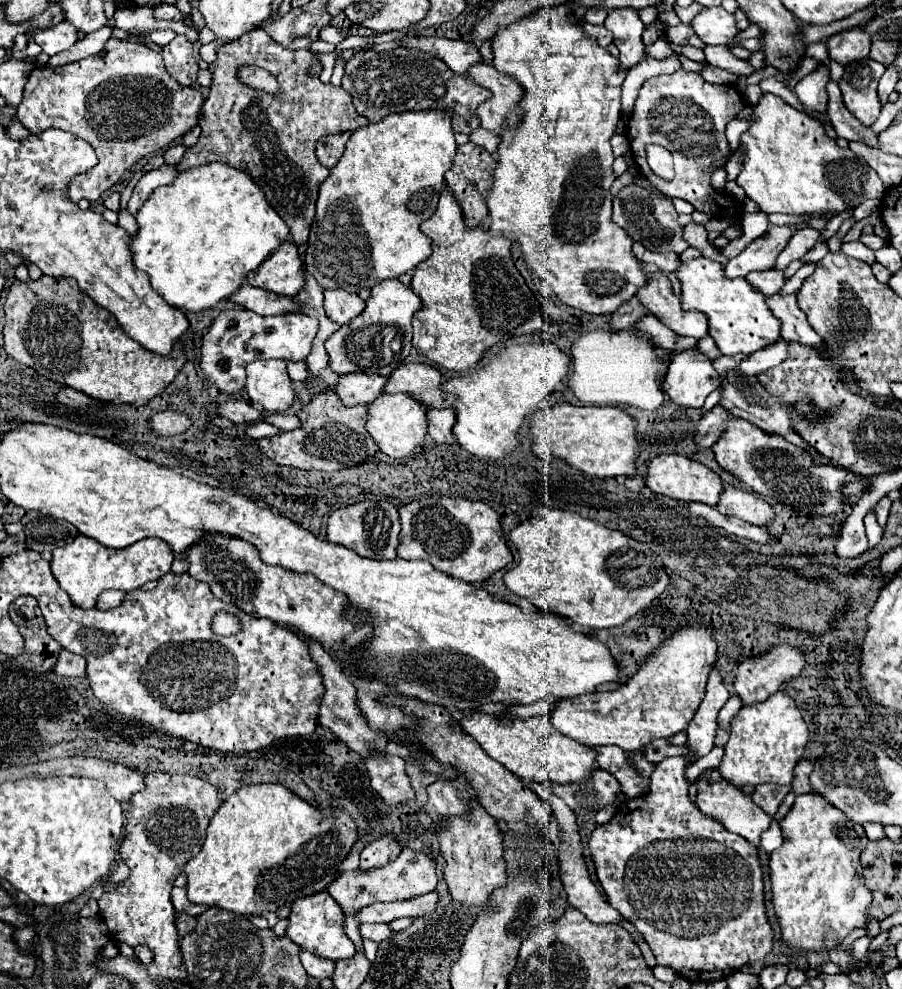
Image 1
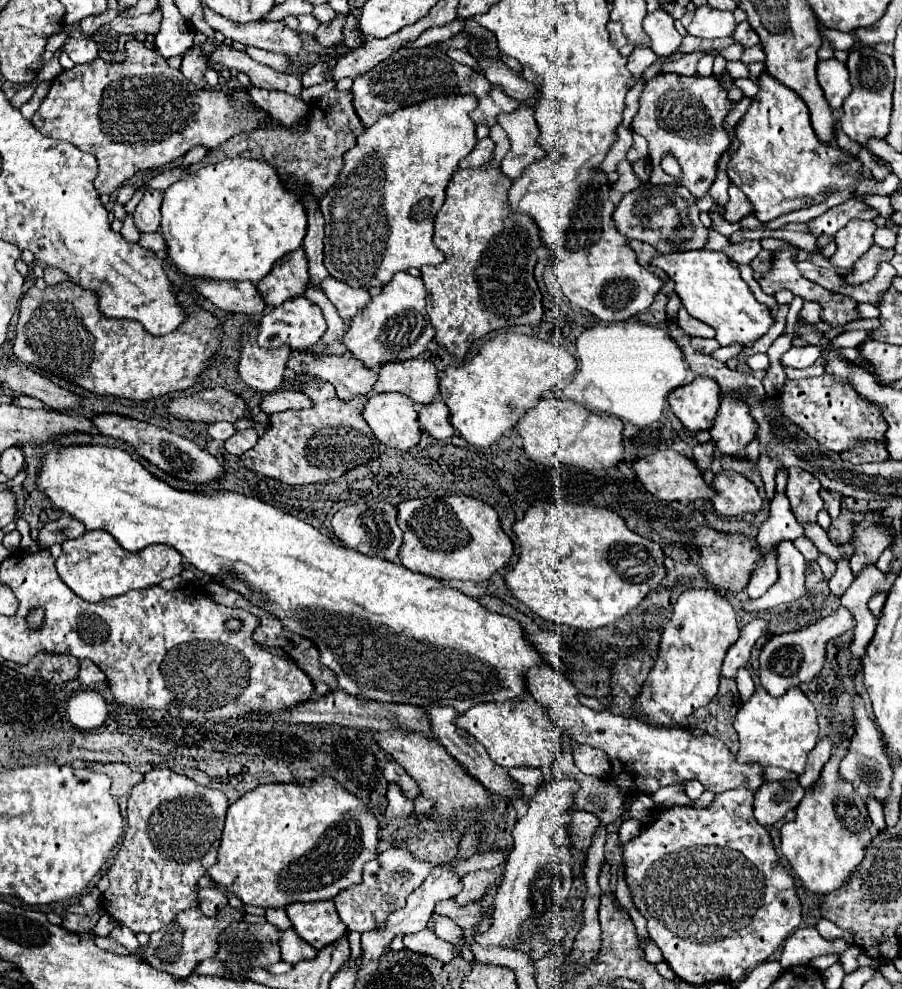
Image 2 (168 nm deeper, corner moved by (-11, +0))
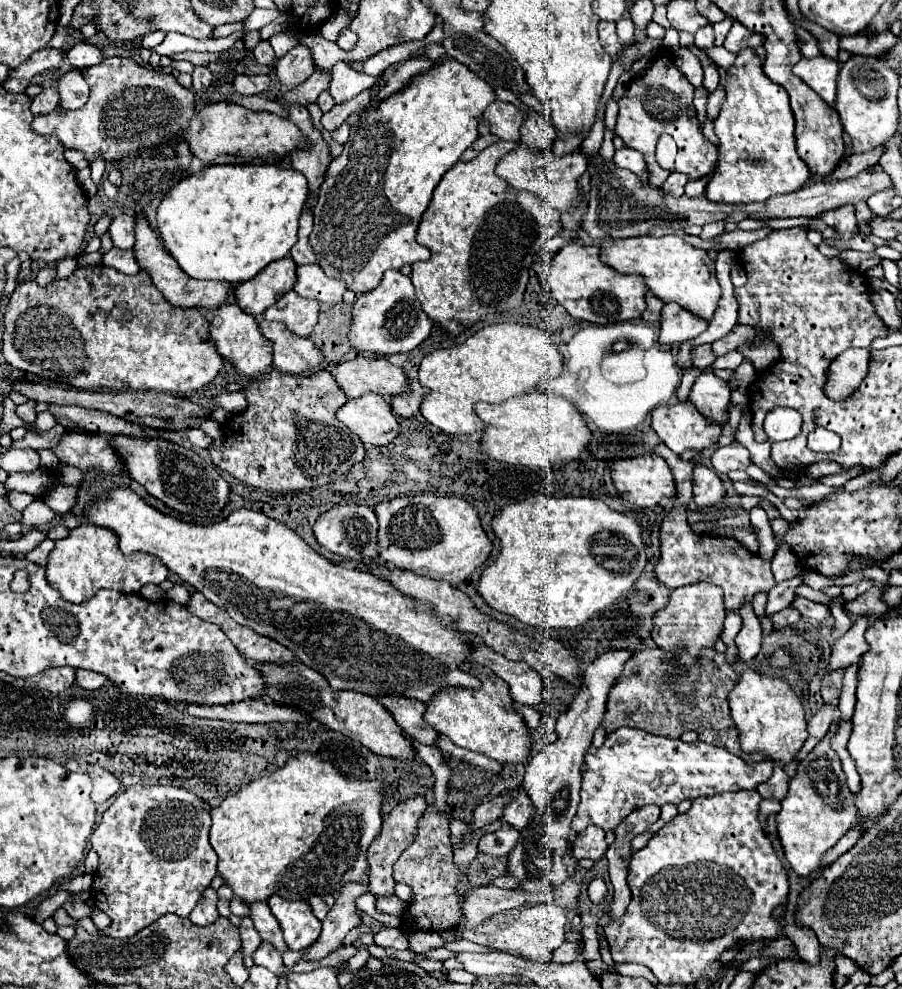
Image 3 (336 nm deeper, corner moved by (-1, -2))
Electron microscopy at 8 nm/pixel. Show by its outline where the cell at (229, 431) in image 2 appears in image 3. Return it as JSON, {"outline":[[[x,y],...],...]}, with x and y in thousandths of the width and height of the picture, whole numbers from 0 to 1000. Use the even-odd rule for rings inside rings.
{"outline":[[[213,433],[213,435],[208,437],[208,443],[211,443],[211,447],[213,447],[217,453],[231,453],[231,451],[235,449],[235,443],[233,443],[228,437],[224,437],[222,433]]]}

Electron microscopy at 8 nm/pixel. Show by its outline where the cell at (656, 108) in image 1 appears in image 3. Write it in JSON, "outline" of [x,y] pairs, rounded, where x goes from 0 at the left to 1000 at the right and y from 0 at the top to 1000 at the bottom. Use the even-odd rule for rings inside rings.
{"outline":[[[743,57],[727,59],[721,71],[716,71],[716,75],[712,75],[710,79],[701,81],[694,89],[694,95],[685,101],[687,111],[681,133],[692,142],[696,150],[703,150],[714,156],[718,168],[718,186],[723,188],[734,188],[736,182],[743,178],[743,174],[732,170],[729,164],[725,162],[727,144],[736,133],[743,135],[752,146],[752,160],[747,170],[749,174],[756,174],[765,182],[772,182],[787,176],[794,170],[796,150],[778,135],[778,127],[772,117],[767,101],[769,101],[769,87],[758,79],[758,75],[754,75]]]}

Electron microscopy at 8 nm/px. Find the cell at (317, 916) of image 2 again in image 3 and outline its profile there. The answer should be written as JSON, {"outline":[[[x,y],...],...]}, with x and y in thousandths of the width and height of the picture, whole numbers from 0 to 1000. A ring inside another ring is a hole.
{"outline":[[[299,906],[297,916],[315,942],[315,952],[322,961],[337,961],[355,946],[355,930],[346,924],[341,912],[322,912],[310,906]]]}

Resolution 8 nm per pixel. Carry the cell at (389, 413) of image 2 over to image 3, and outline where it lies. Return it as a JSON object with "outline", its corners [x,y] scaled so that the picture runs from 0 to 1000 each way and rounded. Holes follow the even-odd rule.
{"outline":[[[404,398],[386,404],[373,423],[381,427],[404,449],[428,451],[443,439],[443,429],[432,406],[421,398]]]}

